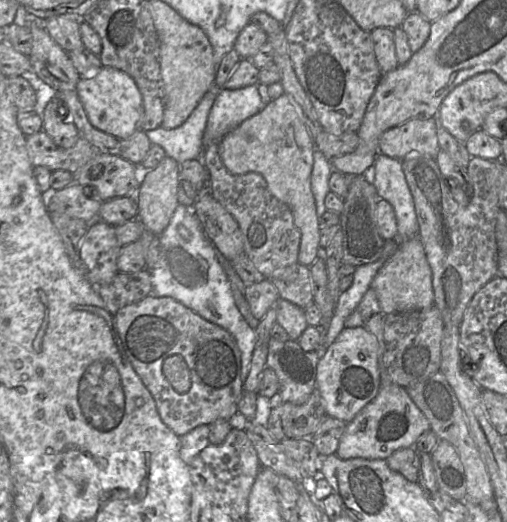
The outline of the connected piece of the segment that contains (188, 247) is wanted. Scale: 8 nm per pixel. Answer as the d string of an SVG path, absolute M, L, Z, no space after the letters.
M179 204L168 226L158 236L161 257L150 271L151 292L154 297L171 297L191 309L205 320L220 326L234 338L241 356L242 383L248 376L256 331L239 312L225 274L217 259L217 249L205 235L200 220L192 208Z

